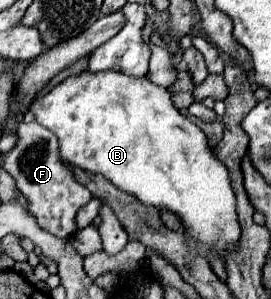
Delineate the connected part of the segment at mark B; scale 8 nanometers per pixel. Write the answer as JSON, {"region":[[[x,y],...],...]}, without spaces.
{"region":[[[81,72],[59,82],[51,92],[31,104],[35,120],[59,138],[63,160],[73,166],[101,174],[117,188],[137,196],[147,206],[167,208],[175,212],[183,226],[203,248],[215,248],[219,256],[231,250],[239,238],[239,222],[235,220],[235,196],[229,186],[227,168],[217,160],[207,144],[207,136],[189,122],[173,106],[167,88],[153,84],[149,78],[131,78],[121,72]]]}

